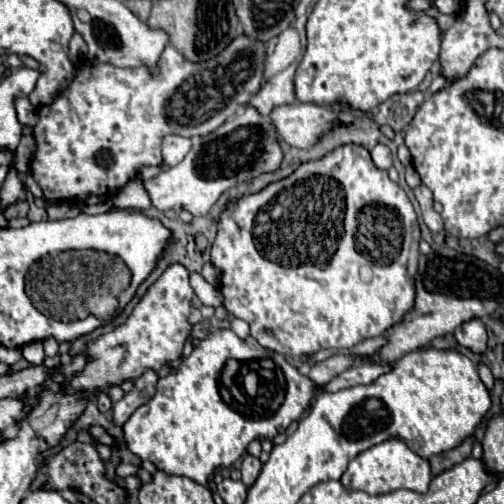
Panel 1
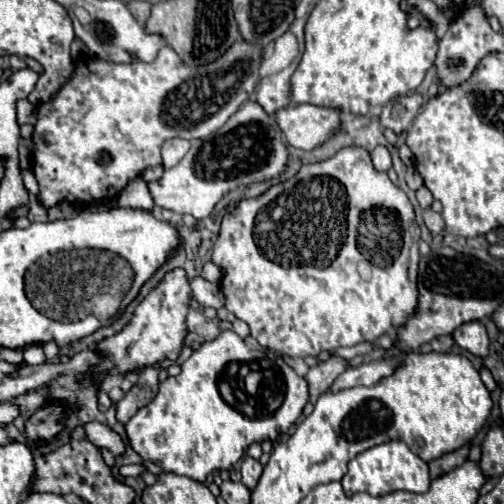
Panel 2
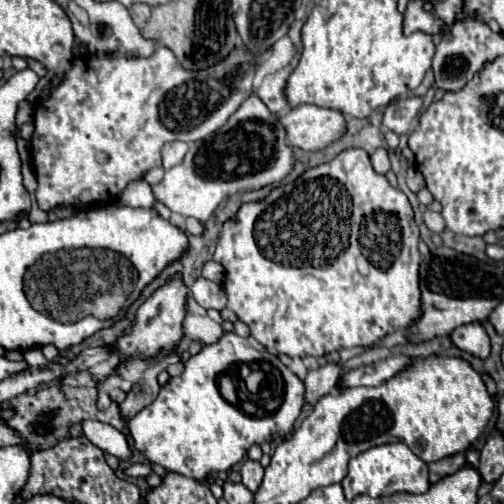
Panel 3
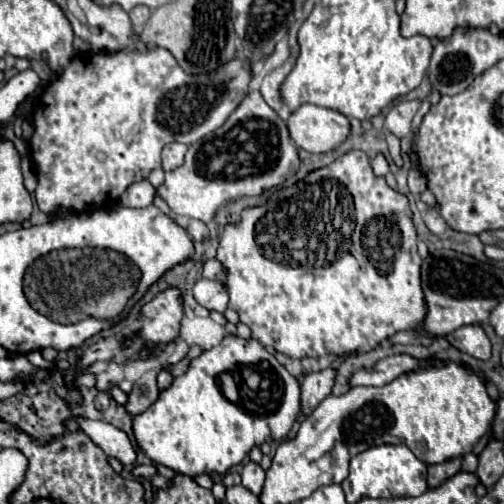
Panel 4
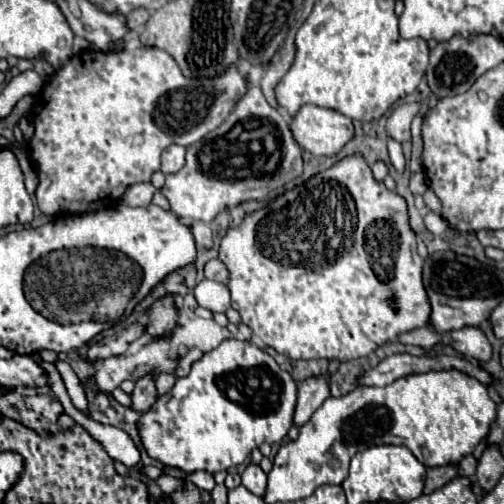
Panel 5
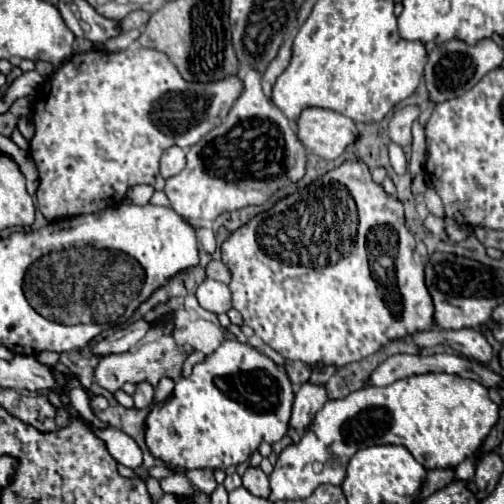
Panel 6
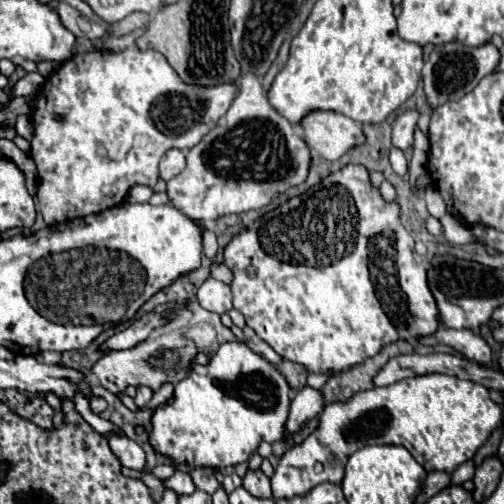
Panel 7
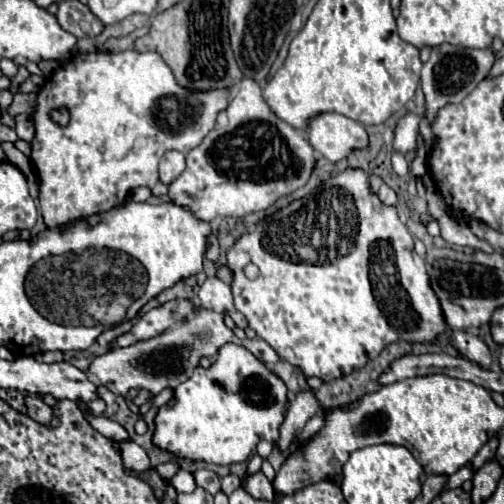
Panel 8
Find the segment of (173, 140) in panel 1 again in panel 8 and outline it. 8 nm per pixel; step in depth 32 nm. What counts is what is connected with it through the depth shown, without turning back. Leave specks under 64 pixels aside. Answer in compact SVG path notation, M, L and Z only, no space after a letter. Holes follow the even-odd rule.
M166 152L164 158L160 160L160 182L162 184L172 184L172 180L176 180L176 176L180 176L184 172L184 154L182 152Z

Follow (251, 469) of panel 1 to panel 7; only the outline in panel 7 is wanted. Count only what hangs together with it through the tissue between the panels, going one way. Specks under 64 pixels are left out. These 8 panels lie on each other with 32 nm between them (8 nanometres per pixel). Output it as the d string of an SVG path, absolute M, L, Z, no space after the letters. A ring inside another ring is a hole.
M248 470L244 476L244 488L256 498L272 498L270 480L264 476L262 470L256 470L256 472Z

